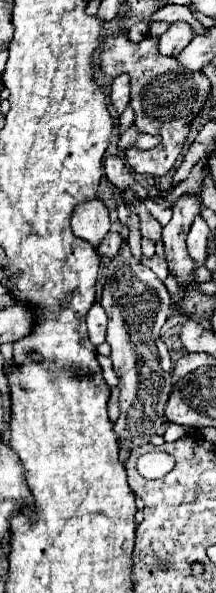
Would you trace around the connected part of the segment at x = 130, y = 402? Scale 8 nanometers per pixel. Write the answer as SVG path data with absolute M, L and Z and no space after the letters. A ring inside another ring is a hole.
M122 246L122 252L110 260L108 274L114 274L114 282L104 282L100 304L108 314L106 342L112 348L110 358L120 378L120 416L114 424L114 432L118 446L132 450L150 442L164 420L164 406L172 390L172 360L166 344L160 340L160 328L168 318L172 300L158 276L136 262L128 246Z

